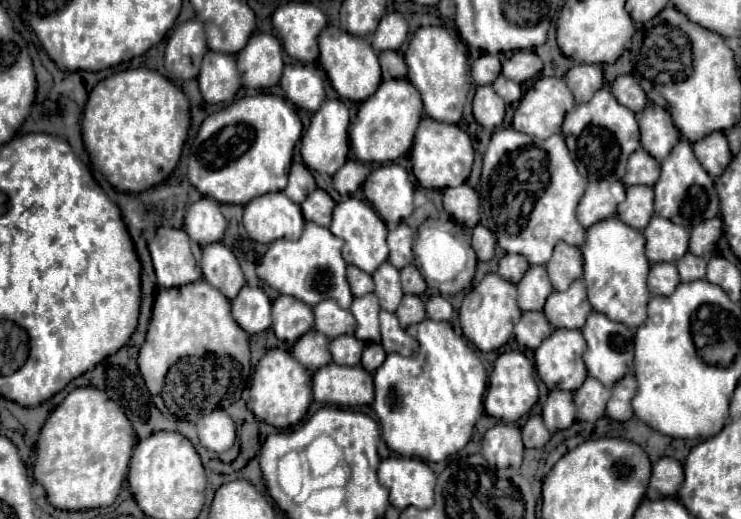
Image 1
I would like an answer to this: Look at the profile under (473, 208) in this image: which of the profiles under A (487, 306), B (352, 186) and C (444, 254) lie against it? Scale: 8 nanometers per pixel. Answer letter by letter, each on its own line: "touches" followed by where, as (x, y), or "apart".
A: apart
B: apart
C: touches (458, 223)

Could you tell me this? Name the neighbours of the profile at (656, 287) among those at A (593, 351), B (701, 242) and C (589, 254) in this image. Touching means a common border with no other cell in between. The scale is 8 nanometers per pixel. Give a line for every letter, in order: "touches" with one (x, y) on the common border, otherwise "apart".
A: apart
B: apart
C: touches (647, 275)

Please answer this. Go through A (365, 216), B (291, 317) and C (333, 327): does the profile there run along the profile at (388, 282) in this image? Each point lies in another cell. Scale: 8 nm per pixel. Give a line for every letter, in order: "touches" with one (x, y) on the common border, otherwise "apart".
A: touches (379, 265)
B: apart
C: apart

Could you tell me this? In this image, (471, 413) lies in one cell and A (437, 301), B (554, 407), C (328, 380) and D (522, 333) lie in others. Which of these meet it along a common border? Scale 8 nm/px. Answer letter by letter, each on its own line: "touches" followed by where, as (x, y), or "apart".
A: touches (436, 320)
B: apart
C: touches (374, 389)
D: apart

